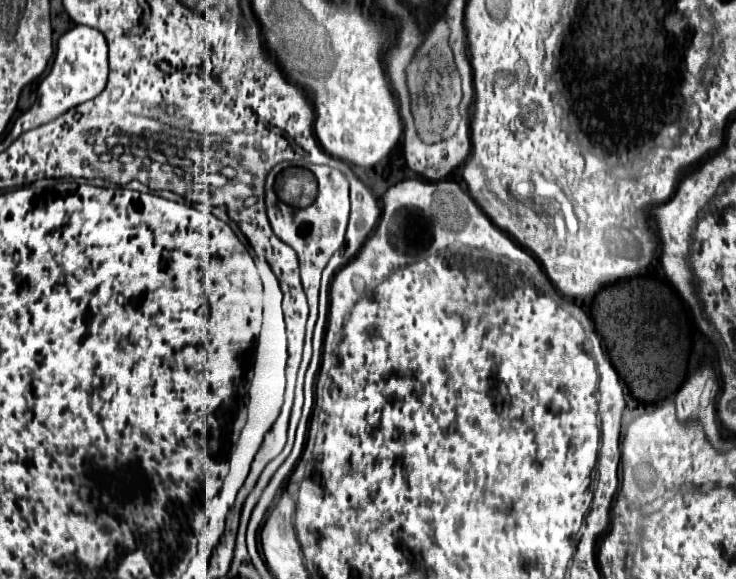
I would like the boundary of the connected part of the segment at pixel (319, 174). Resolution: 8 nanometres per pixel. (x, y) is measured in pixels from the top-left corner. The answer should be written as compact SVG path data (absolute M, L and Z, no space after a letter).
M305 164L305 168L313 170L315 178L319 180L317 202L313 202L309 210L297 210L297 208L285 206L275 196L267 196L267 216L269 216L273 232L297 252L297 258L301 264L301 282L309 300L309 308L311 312L315 312L315 308L319 306L321 272L327 266L333 252L339 250L345 242L345 228L349 220L349 184L347 184L347 178L331 166Z

